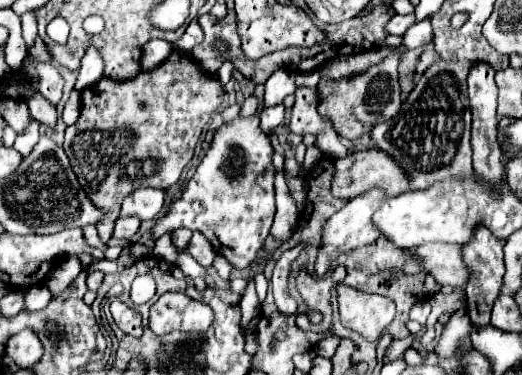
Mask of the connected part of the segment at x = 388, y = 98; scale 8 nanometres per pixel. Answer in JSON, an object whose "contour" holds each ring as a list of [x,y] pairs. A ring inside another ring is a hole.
{"contour":[[[394,47],[394,51],[380,63],[368,67],[364,73],[350,75],[338,79],[328,79],[322,77],[318,83],[318,93],[320,93],[320,115],[328,119],[334,127],[334,131],[350,141],[356,137],[368,135],[380,121],[392,119],[400,107],[402,107],[402,97],[400,97],[400,83],[398,83],[398,63],[400,57],[406,53],[406,47]]]}

